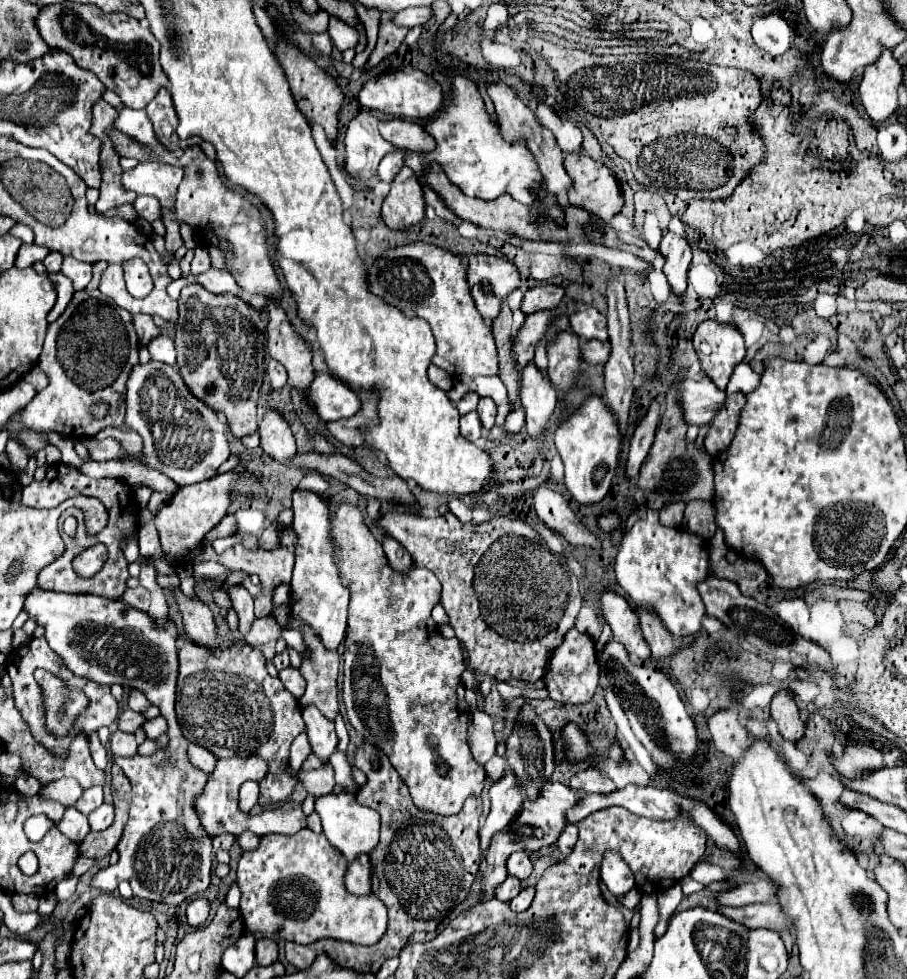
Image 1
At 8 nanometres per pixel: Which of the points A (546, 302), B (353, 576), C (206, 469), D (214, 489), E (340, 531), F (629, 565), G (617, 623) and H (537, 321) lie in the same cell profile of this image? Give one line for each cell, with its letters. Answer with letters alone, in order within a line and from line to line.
A
B E
C
D
F
G
H

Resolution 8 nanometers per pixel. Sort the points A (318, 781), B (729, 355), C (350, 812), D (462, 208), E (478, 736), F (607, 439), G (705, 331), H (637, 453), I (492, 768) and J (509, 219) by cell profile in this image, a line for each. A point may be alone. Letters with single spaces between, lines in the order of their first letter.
A
B G
C
D J
E
F
H
I

